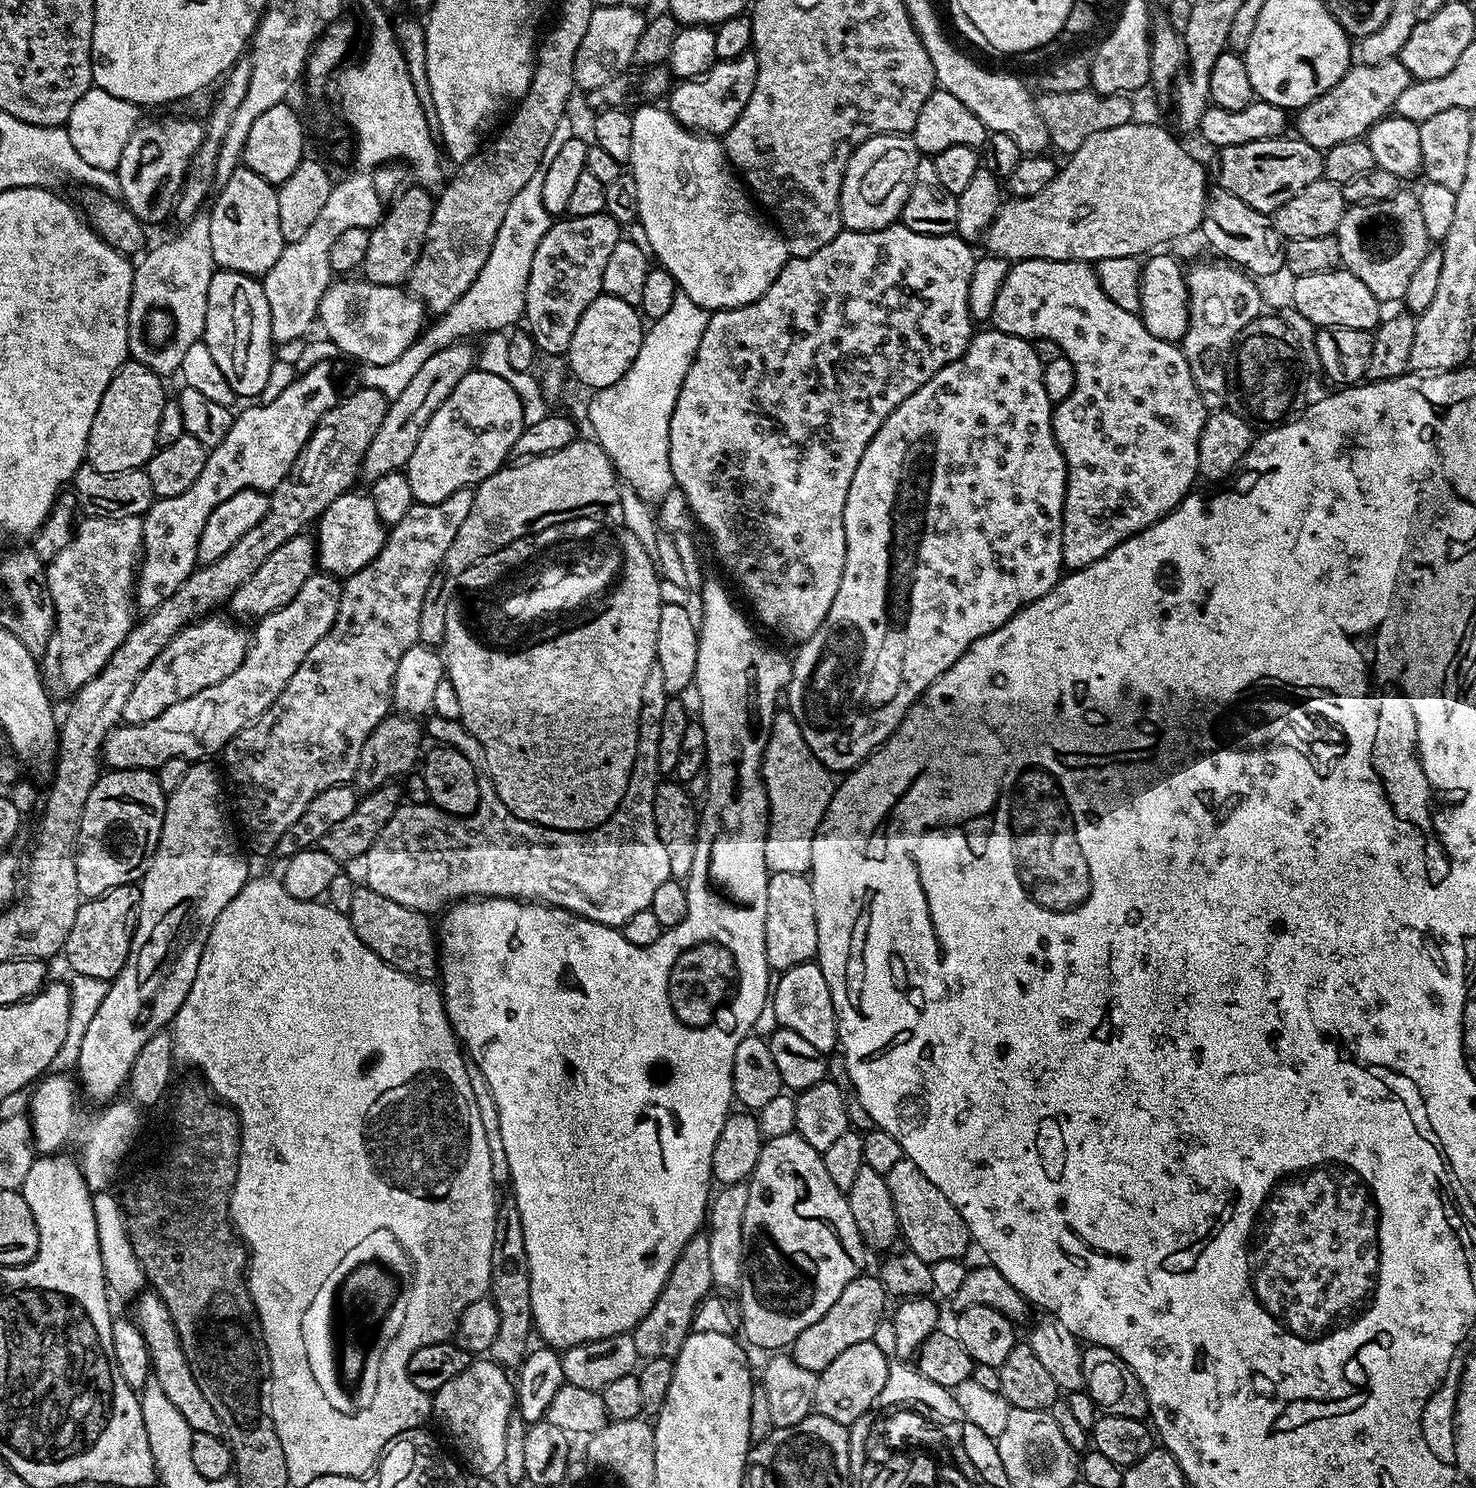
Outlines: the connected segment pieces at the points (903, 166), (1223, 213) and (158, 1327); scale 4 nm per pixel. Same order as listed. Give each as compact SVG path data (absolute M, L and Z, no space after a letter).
M908 134L875 136L862 142L862 146L854 150L842 178L841 225L850 232L877 232L897 223L910 186L914 186L914 170L918 170L921 158L922 153Z
M1213 187L1208 194L1204 207L1204 220L1199 231L1204 232L1208 244L1220 256L1229 256L1235 267L1251 274L1253 277L1272 276L1284 268L1284 245L1271 215L1254 210L1242 202L1242 198L1234 198L1226 189Z
M151 1290L141 1291L135 1297L135 1300L136 1314L134 1314L134 1321L146 1344L148 1357L152 1363L152 1376L155 1384L162 1386L162 1394L166 1394L166 1398L170 1398L170 1402L177 1407L182 1414L182 1418L186 1418L186 1422L193 1432L220 1436L224 1431L222 1422L218 1422L218 1414L214 1414L210 1402L206 1402L202 1390L198 1390L198 1382L194 1382L190 1362L186 1362L186 1354L178 1342L172 1319L168 1317L163 1302Z

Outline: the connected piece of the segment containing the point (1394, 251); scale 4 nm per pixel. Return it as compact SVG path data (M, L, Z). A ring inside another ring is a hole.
M1402 190L1394 194L1394 198L1345 207L1344 217L1335 235L1338 238L1341 265L1354 274L1354 278L1361 279L1369 287L1370 294L1374 294L1374 298L1381 302L1403 301L1410 278L1430 249L1415 191Z

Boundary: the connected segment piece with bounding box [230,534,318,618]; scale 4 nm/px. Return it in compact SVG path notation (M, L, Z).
M308 534L290 538L290 542L278 546L278 550L274 550L274 554L270 554L270 558L266 558L258 570L254 570L254 575L247 582L238 586L230 601L231 615L259 618L286 606L296 597L298 590L302 590L306 578L313 576L317 568L315 539Z

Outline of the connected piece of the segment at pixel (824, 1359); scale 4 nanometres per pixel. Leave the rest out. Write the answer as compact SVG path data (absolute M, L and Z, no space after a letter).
M868 1275L855 1276L850 1286L842 1290L838 1302L834 1302L834 1306L830 1306L830 1310L826 1310L826 1314L814 1322L814 1326L806 1326L806 1330L794 1338L790 1355L794 1362L798 1362L798 1366L819 1374L826 1370L826 1366L830 1366L830 1362L834 1362L834 1358L838 1358L838 1354L843 1354L857 1342L866 1342L877 1335L876 1327L880 1324L880 1311L884 1308L886 1293L879 1279L875 1275Z

